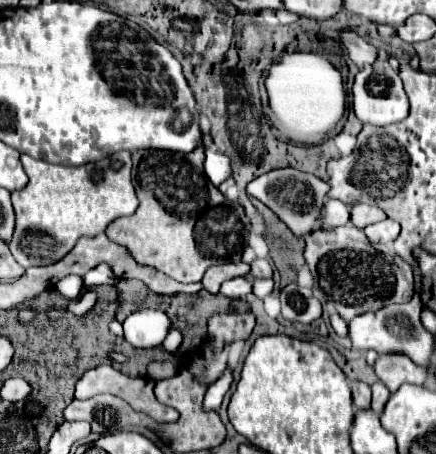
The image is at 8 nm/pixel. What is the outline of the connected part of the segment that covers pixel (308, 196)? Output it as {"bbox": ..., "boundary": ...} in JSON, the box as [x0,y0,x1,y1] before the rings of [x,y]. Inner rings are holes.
{"bbox":[247,167,329,237],"boundary":[[[293,167],[273,169],[247,185],[247,193],[265,203],[291,229],[295,237],[305,237],[315,229],[321,229],[321,211],[327,199],[327,191],[329,183],[311,173],[301,173]]]}

